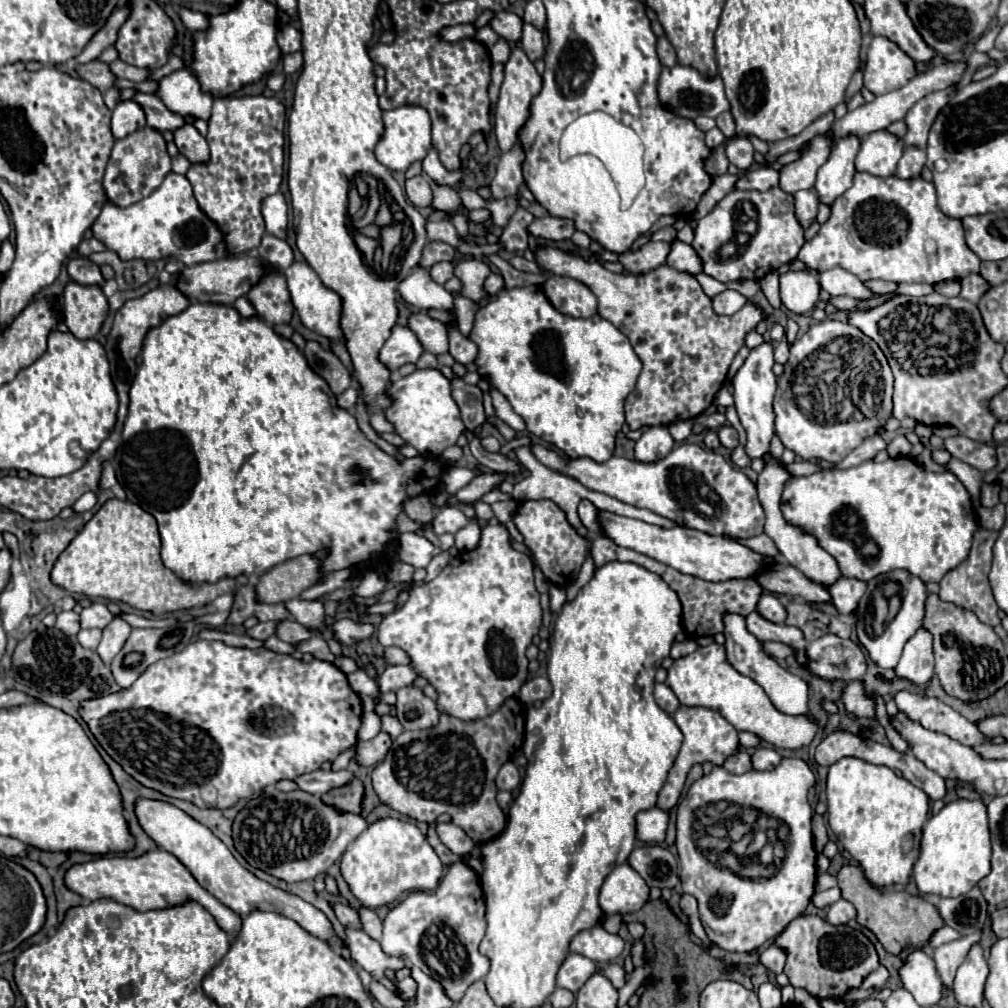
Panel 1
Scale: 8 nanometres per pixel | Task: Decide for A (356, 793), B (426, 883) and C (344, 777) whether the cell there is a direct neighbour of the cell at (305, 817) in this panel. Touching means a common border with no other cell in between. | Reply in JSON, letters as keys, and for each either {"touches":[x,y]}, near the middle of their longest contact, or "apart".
{"A":{"touches":[336,806]},"B":{"touches":[350,843]},"C":{"touches":[307,791]}}

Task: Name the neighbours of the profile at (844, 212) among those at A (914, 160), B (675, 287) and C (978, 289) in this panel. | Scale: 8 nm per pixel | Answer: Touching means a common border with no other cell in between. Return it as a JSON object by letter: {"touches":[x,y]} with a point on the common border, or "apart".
{"A":{"touches":[906,178]},"B":"apart","C":{"touches":[968,275]}}

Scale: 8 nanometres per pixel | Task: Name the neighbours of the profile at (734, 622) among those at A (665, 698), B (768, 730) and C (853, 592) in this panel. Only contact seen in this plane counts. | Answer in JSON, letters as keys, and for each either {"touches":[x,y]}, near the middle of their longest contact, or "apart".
{"A":"apart","B":{"touches":[759,685]},"C":"apart"}

